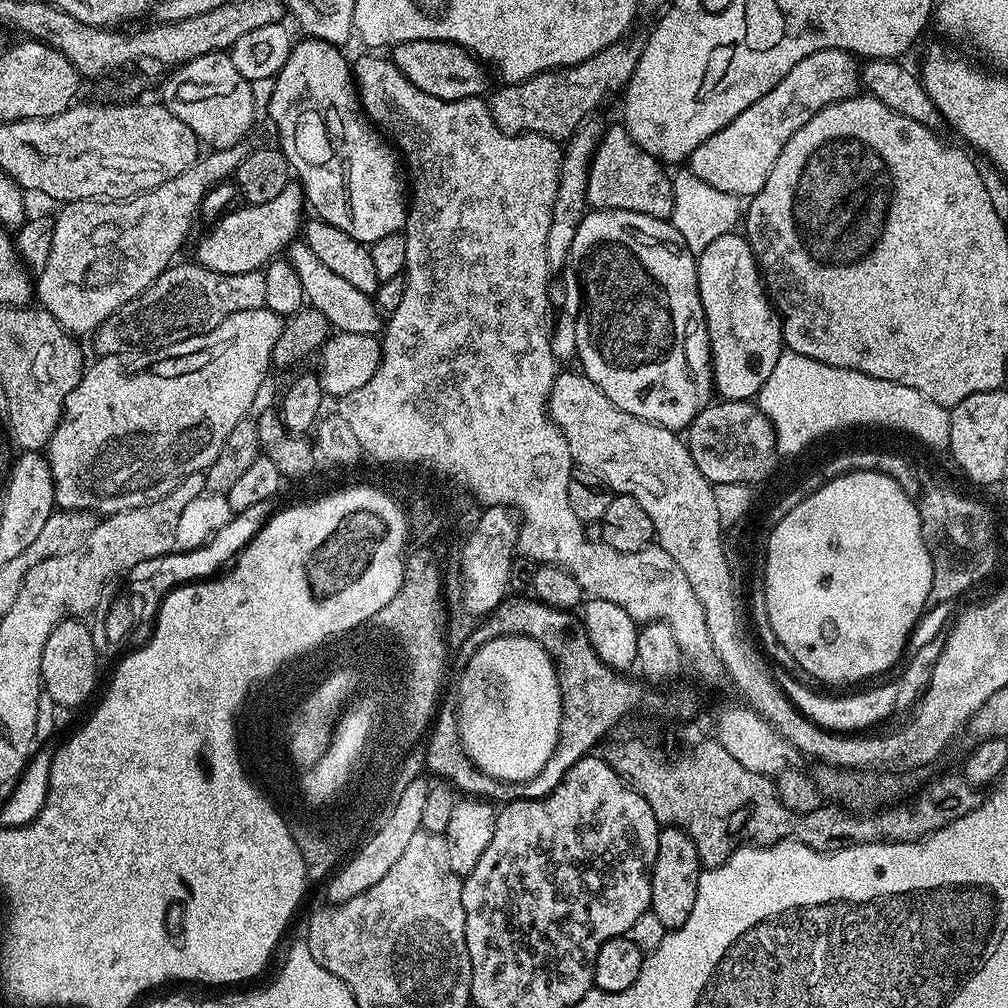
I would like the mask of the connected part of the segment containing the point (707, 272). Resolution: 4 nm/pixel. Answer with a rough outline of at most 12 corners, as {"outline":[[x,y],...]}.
{"outline":[[747,239],[696,261],[712,386],[751,401],[784,331]]}

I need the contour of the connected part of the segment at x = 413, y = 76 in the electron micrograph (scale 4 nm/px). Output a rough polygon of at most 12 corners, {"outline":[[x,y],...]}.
{"outline":[[415,40],[392,64],[434,98],[485,95],[489,73],[462,46]]}

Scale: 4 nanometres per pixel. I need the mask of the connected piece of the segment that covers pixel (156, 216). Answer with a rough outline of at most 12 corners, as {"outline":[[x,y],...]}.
{"outline":[[213,148],[130,200],[54,216],[39,307],[77,338],[138,298],[204,195],[249,151]]}

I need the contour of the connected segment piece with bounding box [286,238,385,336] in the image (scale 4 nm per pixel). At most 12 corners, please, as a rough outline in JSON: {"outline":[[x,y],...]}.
{"outline":[[297,238],[286,258],[305,301],[336,332],[371,336],[385,317]]}

